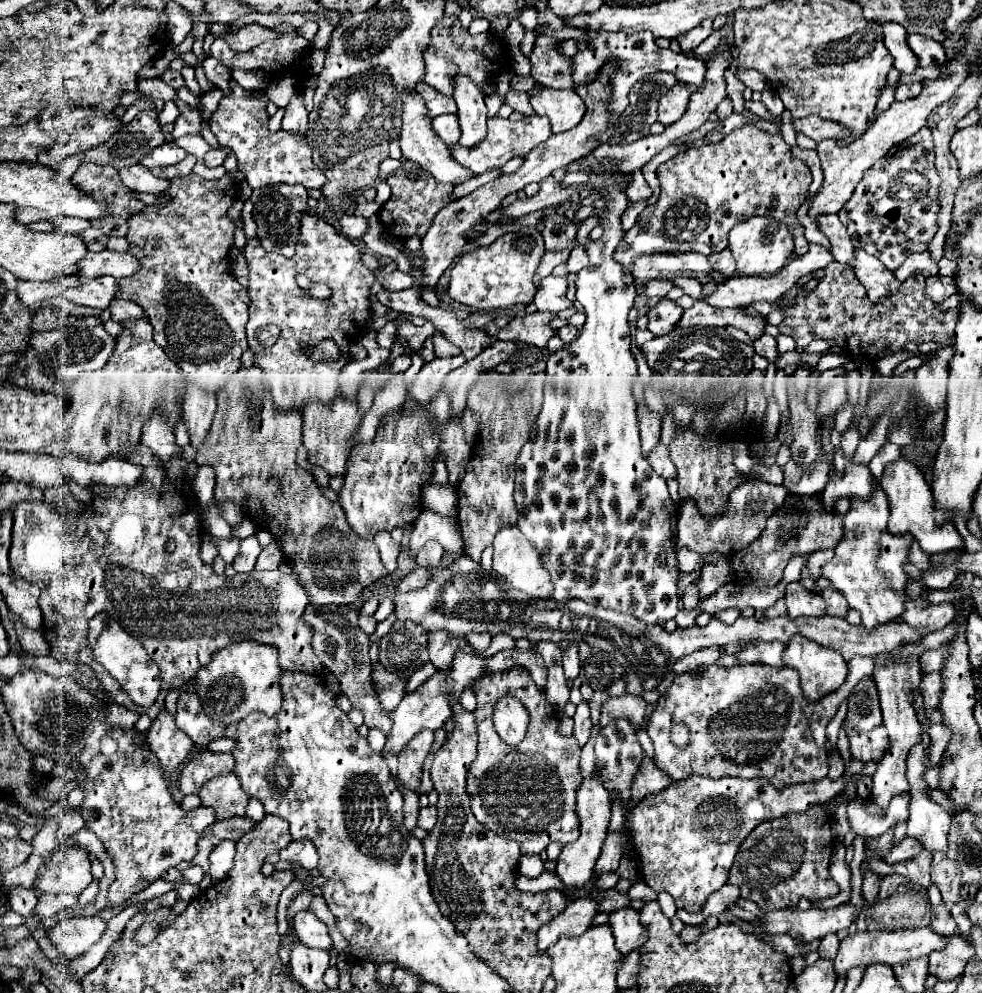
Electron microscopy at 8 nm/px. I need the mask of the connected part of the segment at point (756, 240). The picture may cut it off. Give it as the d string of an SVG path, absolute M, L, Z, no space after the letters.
M751 217L729 231L729 251L737 263L735 275L773 275L793 255L793 235L785 223L771 217Z

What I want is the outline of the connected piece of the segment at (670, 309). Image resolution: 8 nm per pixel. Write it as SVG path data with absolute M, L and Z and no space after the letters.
M661 299L651 311L649 311L649 331L655 335L655 337L661 337L661 335L667 335L671 333L679 319L683 317L683 309L669 301L669 299Z

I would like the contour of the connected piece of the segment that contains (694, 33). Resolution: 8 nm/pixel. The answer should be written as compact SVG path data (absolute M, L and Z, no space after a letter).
M703 21L701 25L697 25L695 29L691 29L691 31L687 31L687 33L683 33L683 35L679 35L677 37L677 41L679 41L679 45L681 45L681 49L683 51L691 51L691 49L695 49L697 45L701 45L709 35L711 35L711 25L713 25L713 21Z

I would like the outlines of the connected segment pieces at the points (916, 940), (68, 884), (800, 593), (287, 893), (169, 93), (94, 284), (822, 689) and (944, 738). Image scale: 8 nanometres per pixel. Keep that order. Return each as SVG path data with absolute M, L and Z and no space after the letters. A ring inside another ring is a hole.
M931 927L901 929L901 931L863 931L863 933L857 931L853 935L847 935L841 941L839 953L835 957L835 971L837 971L837 975L843 975L853 965L873 965L873 963L895 965L895 963L911 959L911 957L921 957L921 955L929 955L933 951L943 951L945 945L947 945L947 935L935 933Z
M65 847L45 863L41 875L35 879L35 889L45 893L49 883L51 891L69 891L79 895L91 881L89 851L85 847ZM45 869L49 871L45 873Z
M789 583L785 587L785 601L787 601L787 615L795 617L823 617L825 615L825 601L821 595L805 589L801 583Z
M295 879L288 887L286 887L279 898L277 906L277 923L279 935L283 935L289 927L289 921L286 919L287 909L290 903L294 900L295 895L302 890L304 883L298 879Z
M159 77L155 79L143 79L137 83L137 89L141 93L147 93L151 97L155 97L159 103L165 103L165 101L177 101L177 91L171 89L167 83L163 83Z
M99 277L99 279L87 279L79 287L67 289L67 293L63 297L73 301L73 303L79 303L79 305L107 309L109 303L115 299L117 291L119 291L119 281L117 279Z
M795 635L795 639L791 639L787 643L787 647L783 651L783 663L787 667L793 667L795 671L799 671L801 689L809 701L817 701L829 693L837 691L845 683L845 677L847 677L847 663L839 655L839 651L831 651L815 641L803 639L803 635Z
M937 723L937 725L929 727L927 735L929 735L929 743L927 743L929 765L927 767L937 767L941 763L943 751L945 751L947 741L949 741L949 729L943 723Z

